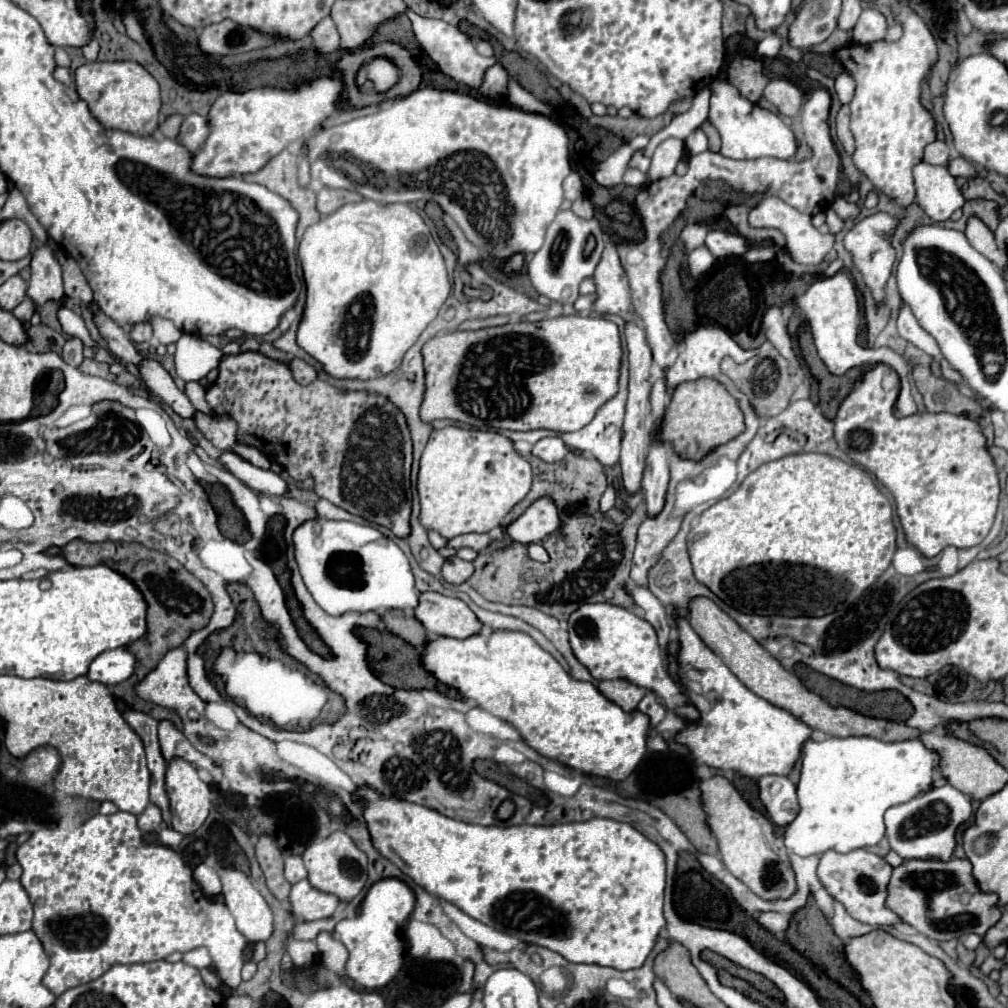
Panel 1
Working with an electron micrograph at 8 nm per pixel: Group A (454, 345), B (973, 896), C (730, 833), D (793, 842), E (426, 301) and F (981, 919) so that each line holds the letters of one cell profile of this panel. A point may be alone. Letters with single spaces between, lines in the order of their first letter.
A
B F
C
D
E

